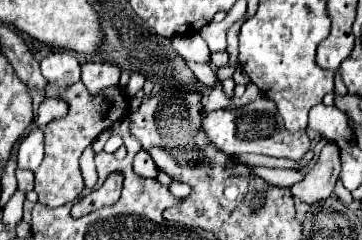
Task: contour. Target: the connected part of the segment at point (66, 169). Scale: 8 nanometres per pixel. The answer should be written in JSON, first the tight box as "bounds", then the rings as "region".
{"bounds":[35,81,129,207],"region":[[[79,81],[67,87],[61,99],[69,103],[69,113],[61,119],[51,121],[45,127],[45,159],[35,171],[35,191],[39,195],[39,203],[47,207],[61,207],[79,197],[79,193],[85,187],[83,175],[79,169],[79,157],[83,149],[91,145],[101,131],[109,129],[115,121],[119,121],[129,109],[125,89],[121,89],[119,85],[109,87],[101,91],[99,95],[89,95],[85,85]]]}

